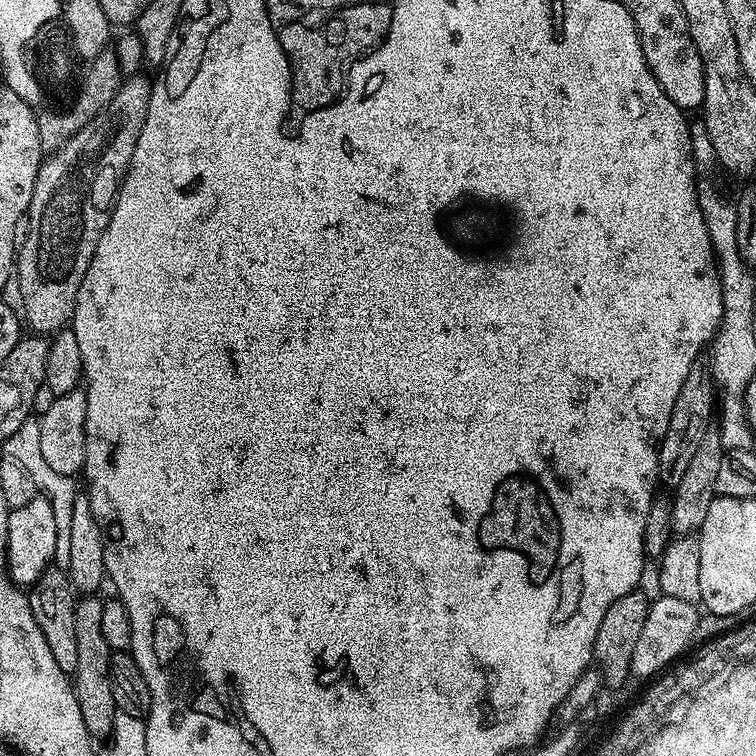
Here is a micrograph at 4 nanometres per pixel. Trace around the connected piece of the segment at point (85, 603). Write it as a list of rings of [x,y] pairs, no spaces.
[[[84,594],[76,602],[76,629],[78,630],[78,666],[74,673],[74,687],[78,706],[82,710],[82,722],[86,722],[86,730],[93,738],[107,738],[112,734],[114,718],[118,711],[114,698],[114,686],[110,682],[110,662],[108,661],[110,649],[102,634],[102,608],[104,600],[96,594]]]

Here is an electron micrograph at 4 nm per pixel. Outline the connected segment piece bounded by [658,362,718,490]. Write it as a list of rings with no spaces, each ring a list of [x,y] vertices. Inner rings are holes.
[[[704,362],[693,364],[690,374],[686,374],[686,382],[682,382],[682,390],[678,390],[678,402],[674,402],[674,410],[670,410],[668,429],[658,445],[658,480],[668,490],[676,489],[678,482],[682,482],[686,466],[690,466],[698,446],[702,446],[702,438],[706,438],[713,427],[717,400],[718,389],[709,365]]]

